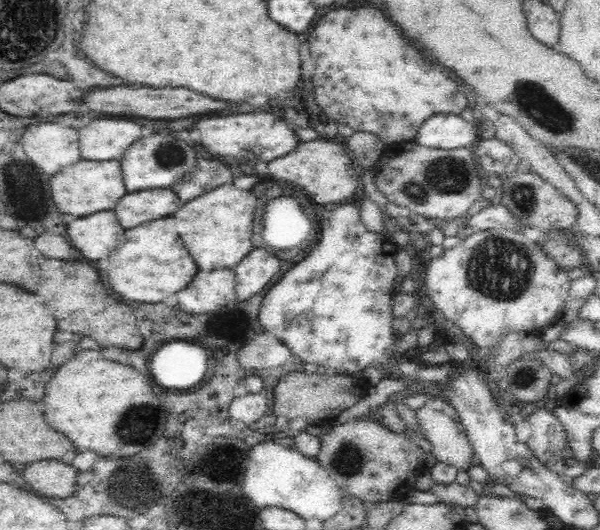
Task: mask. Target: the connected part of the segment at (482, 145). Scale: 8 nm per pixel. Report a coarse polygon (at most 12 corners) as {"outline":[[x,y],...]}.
{"outline":[[480,138],[474,151],[486,175],[513,175],[522,161],[507,143]]}

